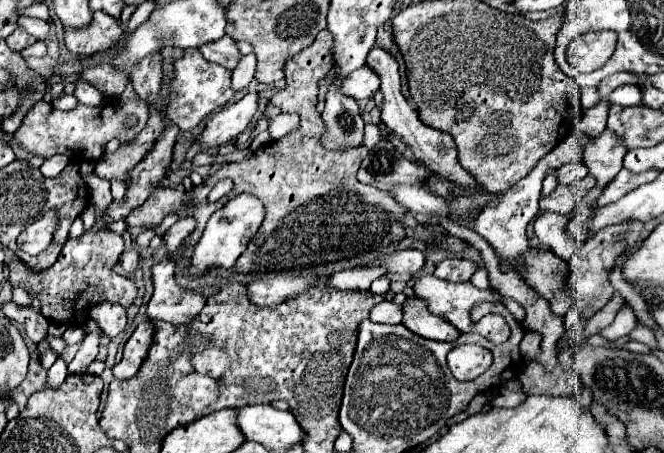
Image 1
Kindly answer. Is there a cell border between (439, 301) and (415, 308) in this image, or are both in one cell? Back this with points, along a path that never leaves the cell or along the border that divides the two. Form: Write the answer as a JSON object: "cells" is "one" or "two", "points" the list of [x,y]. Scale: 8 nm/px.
{"cells":"two","points":[[414,295],[428,300],[428,310],[432,314],[444,317],[461,333]]}

